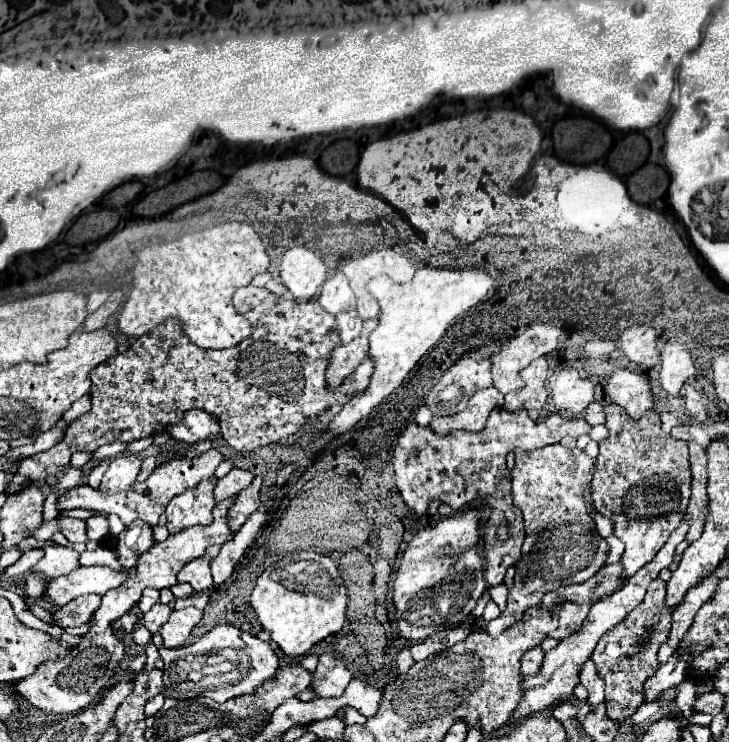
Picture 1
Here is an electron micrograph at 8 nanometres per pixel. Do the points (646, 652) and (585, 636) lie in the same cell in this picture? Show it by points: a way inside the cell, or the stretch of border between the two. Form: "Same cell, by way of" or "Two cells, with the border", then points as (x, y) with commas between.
Two cells, with the border (591, 660), (594, 649), (602, 635), (605, 635), (606, 631), (617, 627), (628, 617), (628, 614), (633, 609), (642, 603), (650, 583), (658, 578)

